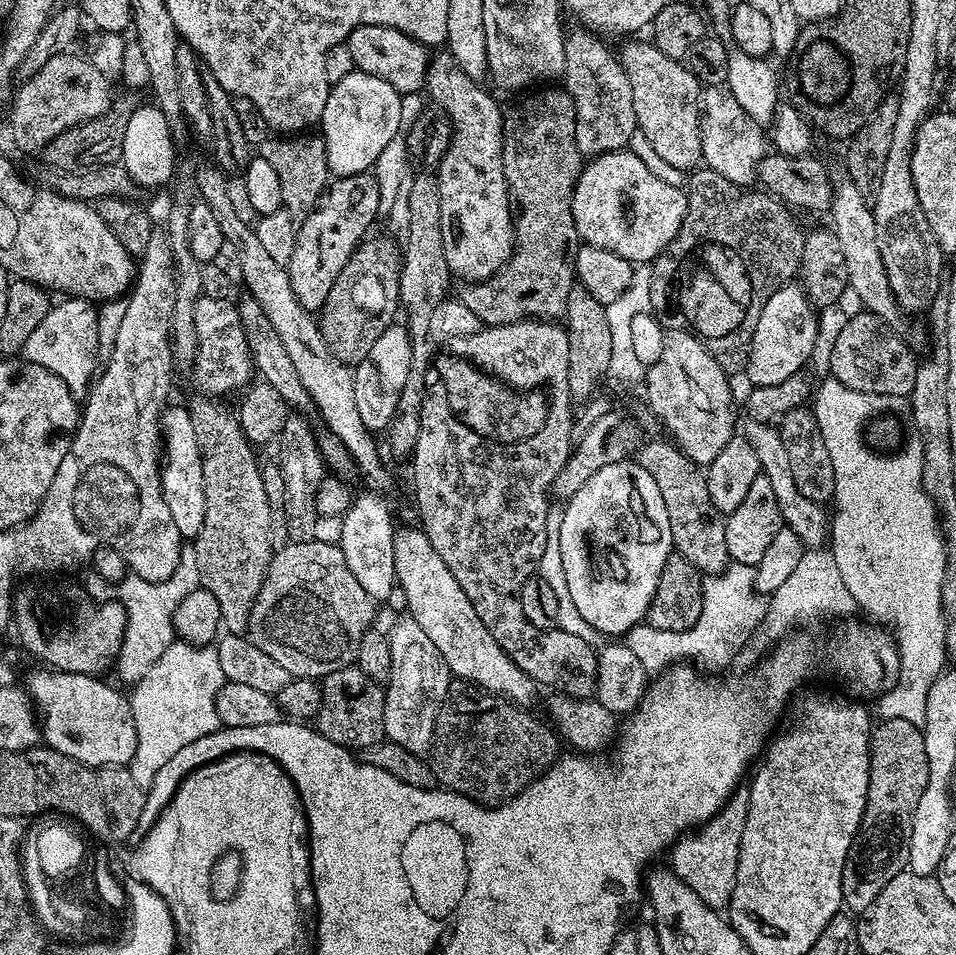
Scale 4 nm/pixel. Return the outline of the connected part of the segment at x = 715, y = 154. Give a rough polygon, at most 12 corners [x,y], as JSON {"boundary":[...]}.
{"boundary":[[731,92],[703,93],[706,167],[756,180],[766,132]]}

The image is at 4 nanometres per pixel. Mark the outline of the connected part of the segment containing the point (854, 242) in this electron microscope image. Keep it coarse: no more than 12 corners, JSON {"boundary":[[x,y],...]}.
{"boundary":[[833,171],[831,227],[865,309],[898,312],[869,201]]}

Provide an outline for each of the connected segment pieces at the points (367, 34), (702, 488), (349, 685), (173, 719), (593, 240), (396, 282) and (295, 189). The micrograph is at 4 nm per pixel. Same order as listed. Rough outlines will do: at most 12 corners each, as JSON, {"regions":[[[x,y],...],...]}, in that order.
{"regions":[[[390,26],[346,41],[355,71],[401,94],[428,82],[430,52]],[[675,443],[634,459],[666,502],[673,549],[701,574],[730,563],[705,473]],[[358,666],[320,684],[314,727],[349,750],[381,743],[384,690]],[[173,642],[130,692],[147,790],[221,727],[215,647]],[[630,150],[574,188],[581,241],[651,265],[686,218],[683,187]],[[369,235],[350,254],[318,323],[355,366],[394,324],[402,248]],[[321,135],[270,136],[258,146],[295,220],[330,182]]]}

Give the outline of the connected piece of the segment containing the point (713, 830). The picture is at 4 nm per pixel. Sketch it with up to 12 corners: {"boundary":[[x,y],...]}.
{"boundary":[[741,786],[670,849],[671,870],[727,909],[748,790]]}

